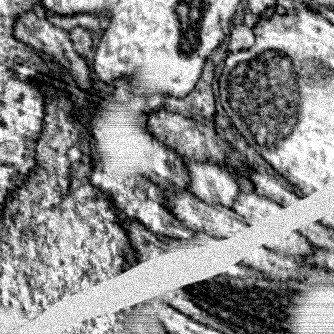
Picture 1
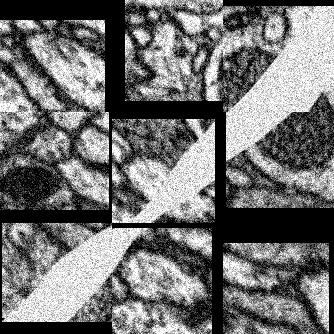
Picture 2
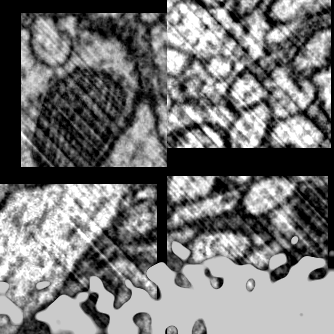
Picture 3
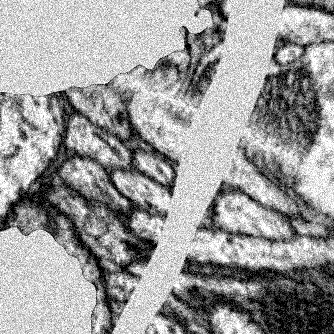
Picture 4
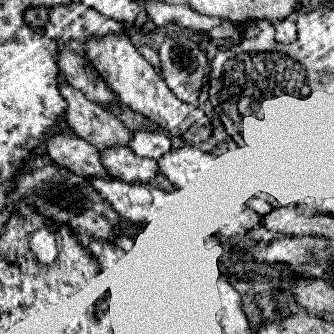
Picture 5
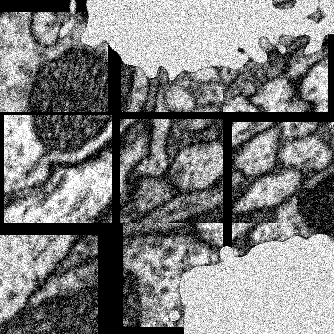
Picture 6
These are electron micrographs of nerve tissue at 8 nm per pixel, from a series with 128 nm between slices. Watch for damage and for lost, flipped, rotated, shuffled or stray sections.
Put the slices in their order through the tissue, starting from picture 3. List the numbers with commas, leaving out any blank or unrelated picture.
3, 6, 2, 5, 4, 1

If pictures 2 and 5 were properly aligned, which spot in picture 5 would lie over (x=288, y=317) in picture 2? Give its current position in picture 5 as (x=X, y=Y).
(x=275, y=280)

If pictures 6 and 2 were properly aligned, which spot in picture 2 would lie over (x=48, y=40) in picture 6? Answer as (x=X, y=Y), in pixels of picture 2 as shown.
(x=278, y=38)

